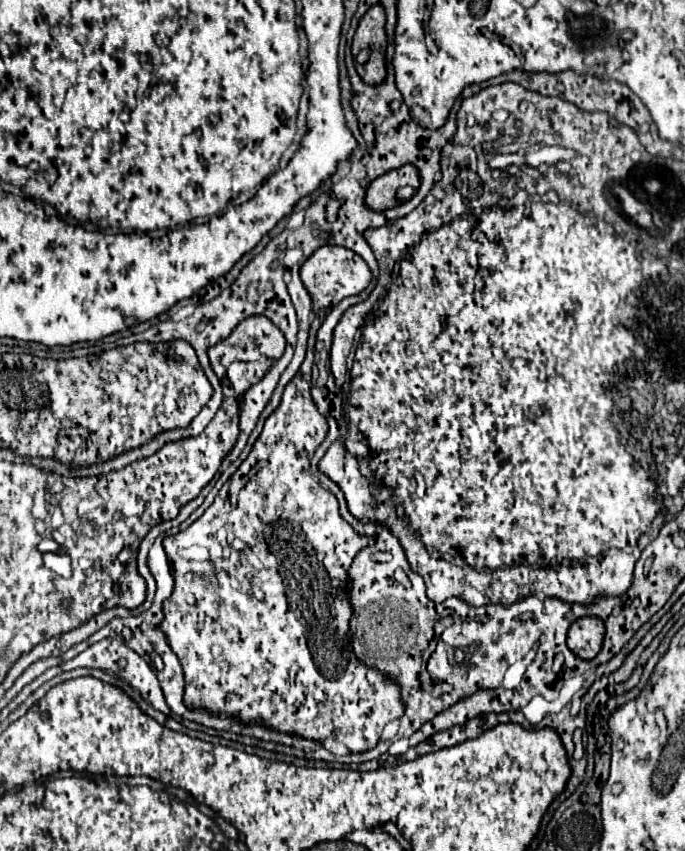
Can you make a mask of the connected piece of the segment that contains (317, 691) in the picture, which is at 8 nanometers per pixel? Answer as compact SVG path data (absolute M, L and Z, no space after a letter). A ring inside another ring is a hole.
M298 374L290 380L290 384L284 390L282 402L280 406L274 410L274 414L266 420L262 434L258 436L252 454L256 458L256 466L258 472L256 476L242 488L242 502L253 502L251 510L241 510L232 506L230 502L230 484L224 484L224 488L218 492L216 500L212 502L212 506L196 520L192 522L186 530L178 532L172 538L164 538L164 550L172 568L172 576L174 576L174 592L172 596L164 602L164 622L160 624L160 630L166 634L170 648L174 650L174 654L178 656L182 668L184 668L184 680L186 680L186 690L184 690L184 704L192 710L200 708L200 710L208 710L210 714L218 714L222 718L236 718L242 724L260 724L268 730L276 730L282 734L292 734L292 736L300 736L306 740L316 740L316 742L324 742L326 738L334 738L338 742L342 742L352 754L360 754L366 750L372 750L382 734L382 728L390 722L402 716L404 712L404 704L400 700L400 688L386 678L384 674L380 674L378 670L366 668L352 652L350 646L350 628L348 628L348 620L350 620L350 604L346 602L346 594L342 590L342 586L346 584L346 570L352 564L354 556L358 554L358 550L362 550L364 546L372 544L374 538L366 538L356 534L338 514L338 502L336 496L332 492L328 492L326 488L322 488L312 476L310 476L310 458L314 456L314 450L322 444L322 440L326 438L328 432L328 424L326 418L316 410L312 398L310 398L310 374ZM225 528L227 531L227 542L231 543L238 538L247 541L254 546L254 552L258 554L258 558L262 560L262 570L256 572L254 576L242 574L240 568L236 568L234 560L226 560L222 554L222 546L216 538L218 529ZM318 572L326 572L326 582L318 582L316 586L316 576Z

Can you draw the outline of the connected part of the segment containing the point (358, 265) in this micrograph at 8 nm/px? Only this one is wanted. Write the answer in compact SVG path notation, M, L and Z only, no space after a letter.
M322 246L302 264L300 278L312 298L314 310L320 310L338 304L346 296L360 294L370 284L372 274L366 262L352 250L346 250L344 246Z

